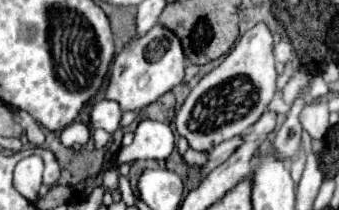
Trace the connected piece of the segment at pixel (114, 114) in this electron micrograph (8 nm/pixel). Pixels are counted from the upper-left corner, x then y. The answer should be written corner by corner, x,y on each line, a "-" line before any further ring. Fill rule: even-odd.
99,101
93,105
89,115
89,127
91,129
105,129
107,133
115,133
119,129
121,121
121,109
115,101

